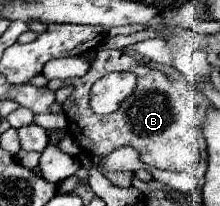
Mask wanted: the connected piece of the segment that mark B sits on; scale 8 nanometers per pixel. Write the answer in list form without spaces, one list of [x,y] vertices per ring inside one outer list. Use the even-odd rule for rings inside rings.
[[[100,48],[98,56],[92,60],[90,74],[86,74],[84,78],[68,80],[66,84],[62,80],[52,80],[48,84],[48,88],[52,88],[54,92],[64,86],[74,88],[74,92],[70,94],[67,102],[62,105],[70,136],[74,136],[80,142],[82,150],[86,154],[90,154],[92,158],[96,158],[96,156],[104,158],[120,146],[132,146],[140,152],[140,160],[144,164],[154,166],[158,170],[186,170],[200,160],[198,136],[194,138],[194,132],[186,132],[184,124],[176,124],[180,118],[180,116],[176,116],[176,102],[178,102],[180,94],[174,88],[172,80],[166,74],[162,74],[160,70],[152,70],[152,68],[136,62],[128,52]],[[115,70],[134,72],[138,78],[136,90],[130,98],[126,98],[120,104],[120,108],[116,112],[106,114],[106,116],[96,116],[88,108],[91,87],[98,79],[108,73],[115,72]]]

